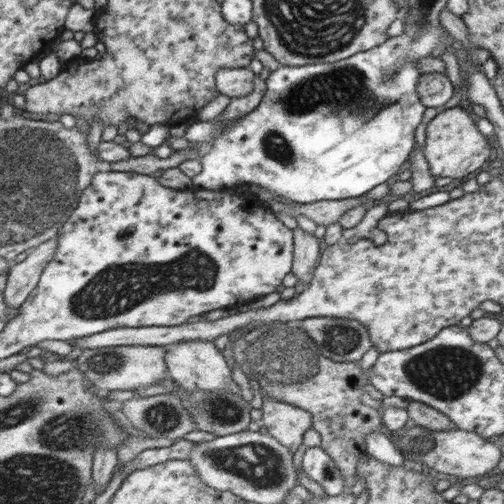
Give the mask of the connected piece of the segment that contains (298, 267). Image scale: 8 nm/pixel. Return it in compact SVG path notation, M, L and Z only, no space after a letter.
M302 228L292 230L293 234L293 267L292 272L298 276L300 282L307 287L312 280L312 274L318 264L320 256L319 238L305 232Z

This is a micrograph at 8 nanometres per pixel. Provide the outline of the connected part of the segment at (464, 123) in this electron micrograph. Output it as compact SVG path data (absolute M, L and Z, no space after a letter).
M459 106L444 109L430 120L426 126L426 145L423 151L432 176L436 178L449 176L452 179L460 179L476 172L491 154L489 142L478 130L471 112L465 112Z

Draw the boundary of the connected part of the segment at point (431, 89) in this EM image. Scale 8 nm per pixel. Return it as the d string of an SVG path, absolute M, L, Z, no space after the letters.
M421 73L416 88L425 108L443 108L453 97L453 86L445 73Z

